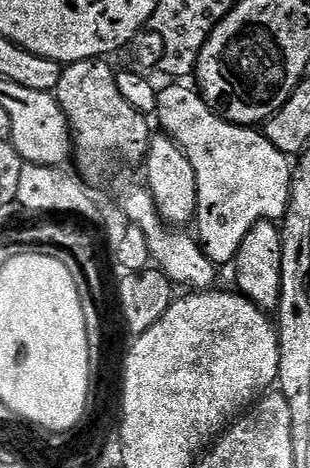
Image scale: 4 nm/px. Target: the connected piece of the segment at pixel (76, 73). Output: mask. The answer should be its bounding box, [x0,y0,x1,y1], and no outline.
[56,60,152,180]

